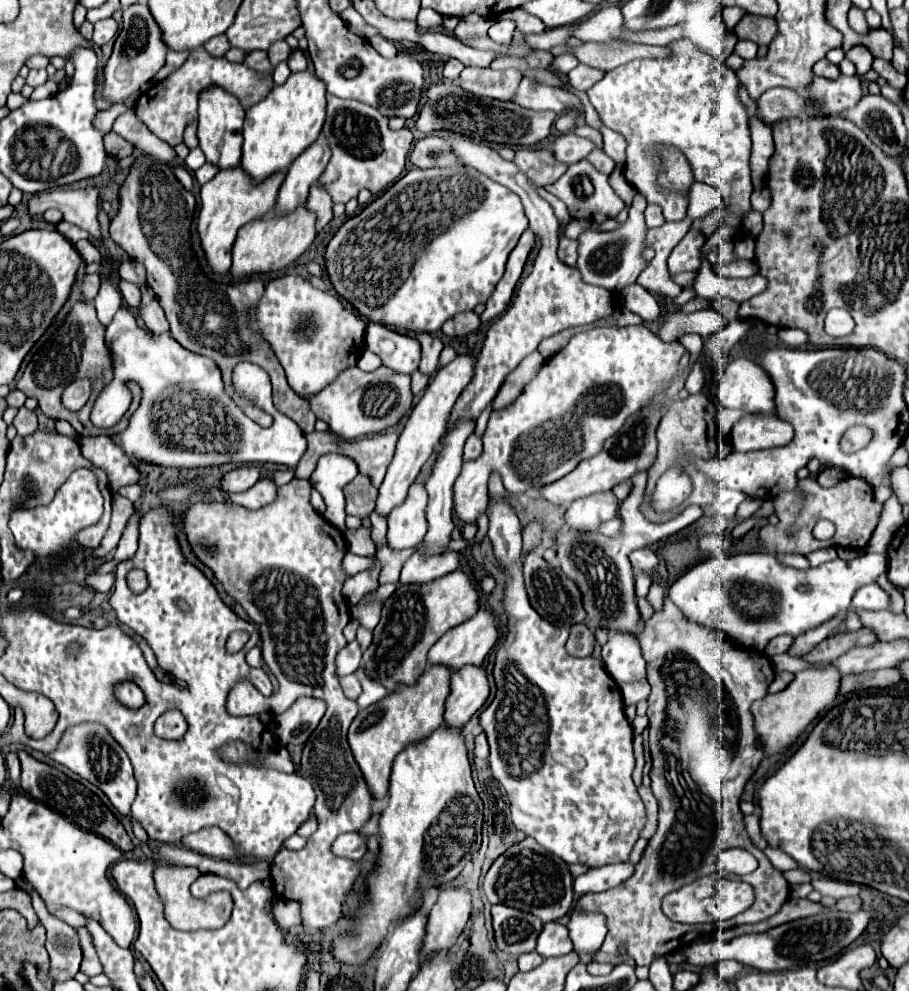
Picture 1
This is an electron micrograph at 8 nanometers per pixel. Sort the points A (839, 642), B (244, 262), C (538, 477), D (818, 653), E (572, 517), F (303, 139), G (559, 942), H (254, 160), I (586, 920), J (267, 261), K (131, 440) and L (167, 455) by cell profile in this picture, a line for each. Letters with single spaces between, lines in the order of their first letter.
A D
B J
C
E
F H
G
I
K L

